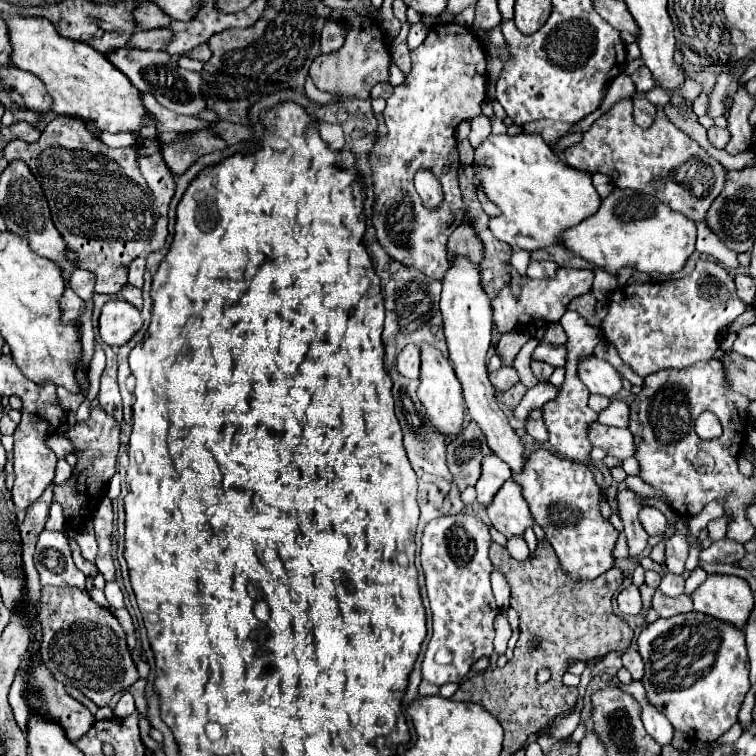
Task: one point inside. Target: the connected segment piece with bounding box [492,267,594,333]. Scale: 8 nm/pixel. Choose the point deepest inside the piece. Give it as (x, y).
(547, 300)

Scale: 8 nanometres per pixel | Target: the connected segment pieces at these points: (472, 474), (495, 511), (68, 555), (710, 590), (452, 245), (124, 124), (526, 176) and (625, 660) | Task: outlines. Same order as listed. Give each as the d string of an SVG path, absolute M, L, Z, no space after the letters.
M468 423L464 431L448 443L448 469L452 473L452 481L460 491L466 487L474 487L480 477L480 459L488 453L488 445L484 443L482 431L476 423Z
M508 479L500 487L500 491L486 507L486 513L492 525L506 537L522 535L526 527L534 525L528 503L524 501L524 495L522 495L522 487L514 479Z
M44 529L40 533L34 563L42 585L72 585L84 589L86 575L74 565L70 541L62 531Z
M708 575L708 579L692 593L694 611L724 619L732 625L744 627L754 607L752 591L746 579L736 575Z
M466 221L448 239L448 259L454 261L458 255L468 257L472 263L480 263L484 255L484 247L480 239L472 231L472 225Z
M2 15L10 35L10 63L16 69L30 71L36 75L52 97L52 111L58 115L76 115L84 121L92 121L96 127L118 133L118 131L138 131L146 115L140 91L130 83L130 79L118 71L104 55L88 47L86 43L76 43L64 39L54 29L52 21L46 17L22 17L22 15Z
M490 133L488 139L474 151L474 171L478 189L482 189L484 195L501 211L500 216L490 219L488 227L496 239L507 243L513 250L534 251L558 243L556 239L560 237L562 231L578 225L582 219L586 219L600 207L600 195L592 187L590 173L564 165L560 157L554 155L552 147L538 133L520 133L520 135Z
M624 651L622 655L622 665L632 673L632 679L642 679L644 675L644 663L638 651Z

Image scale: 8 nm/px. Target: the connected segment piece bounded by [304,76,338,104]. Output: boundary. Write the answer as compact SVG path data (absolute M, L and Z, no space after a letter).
M307 76L306 78L304 89L309 99L312 99L312 101L316 101L320 104L328 104L332 103L332 101L338 100L337 95L330 93L326 94L325 92L316 88L312 79L309 78L309 76Z

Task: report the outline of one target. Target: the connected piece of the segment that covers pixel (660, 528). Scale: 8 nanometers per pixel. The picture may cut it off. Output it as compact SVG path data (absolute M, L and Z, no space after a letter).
M644 507L640 511L640 523L642 527L646 529L646 533L650 537L654 535L664 535L666 533L666 527L668 527L668 521L666 517L662 515L662 511L658 511L656 507Z

